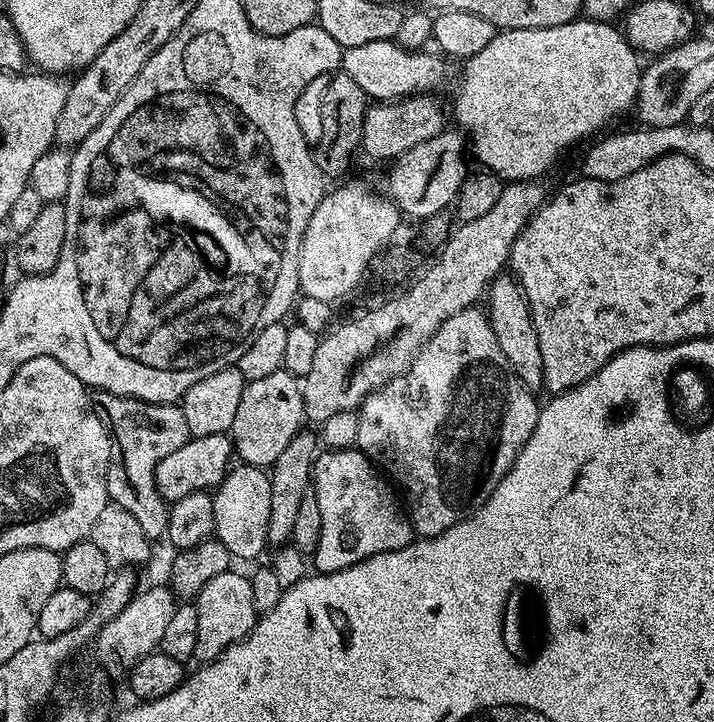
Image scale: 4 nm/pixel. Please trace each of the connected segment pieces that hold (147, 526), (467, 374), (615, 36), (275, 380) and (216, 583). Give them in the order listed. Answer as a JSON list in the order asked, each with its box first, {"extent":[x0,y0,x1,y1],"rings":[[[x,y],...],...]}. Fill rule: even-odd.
[{"extent":[91,390,190,538],"rings":[[[99,390],[91,393],[92,409],[94,414],[108,427],[110,442],[110,462],[108,463],[108,498],[111,503],[122,506],[122,510],[130,510],[134,514],[138,526],[150,538],[163,537],[168,530],[169,505],[160,499],[156,493],[156,467],[162,458],[174,454],[178,446],[182,446],[190,439],[186,417],[182,414],[179,403],[174,404],[147,404],[129,396],[119,396]]]},{"extent":[355,306,541,538],"rings":[[[473,306],[446,318],[446,322],[442,322],[442,326],[438,326],[436,333],[412,357],[412,364],[409,365],[408,371],[393,378],[389,384],[377,388],[360,403],[358,409],[358,436],[355,447],[359,448],[361,452],[365,452],[373,464],[383,469],[395,481],[398,488],[398,483],[400,483],[399,491],[401,493],[404,491],[408,495],[409,502],[412,503],[412,508],[410,507],[412,531],[420,538],[442,534],[473,510],[482,507],[486,498],[490,498],[490,494],[494,494],[498,482],[502,482],[502,478],[512,468],[512,463],[518,458],[524,443],[532,436],[534,426],[540,417],[541,405],[536,404],[535,398],[532,397],[535,395],[510,370],[510,366],[506,362],[506,354],[502,354],[502,349],[498,347],[498,338],[494,338],[494,330],[490,326],[487,315],[481,309],[479,312],[478,309],[479,307]]]},{"extent":[452,18,642,182],"rings":[[[577,18],[562,26],[546,26],[545,28],[505,28],[497,31],[496,36],[478,54],[474,54],[463,65],[464,77],[456,88],[456,101],[452,108],[456,111],[456,120],[461,129],[470,137],[470,152],[473,157],[481,160],[487,171],[493,172],[505,182],[513,180],[534,180],[543,177],[543,172],[556,160],[556,155],[563,148],[572,148],[583,140],[591,141],[597,134],[603,133],[608,123],[615,116],[624,116],[633,111],[638,86],[640,85],[640,74],[642,71],[641,57],[638,55],[627,36],[615,23],[603,20],[589,20]]]},{"extent":[231,368,304,469],"rings":[[[280,368],[266,378],[247,381],[231,430],[232,447],[239,463],[255,468],[271,469],[282,450],[302,430],[304,419],[304,390],[301,381]]]},{"extent":[194,570,258,662],"rings":[[[229,570],[222,574],[214,574],[194,601],[198,614],[198,642],[196,643],[195,659],[200,662],[217,660],[230,646],[239,640],[246,639],[258,619],[254,606],[254,590],[252,581],[247,575]]]}]

